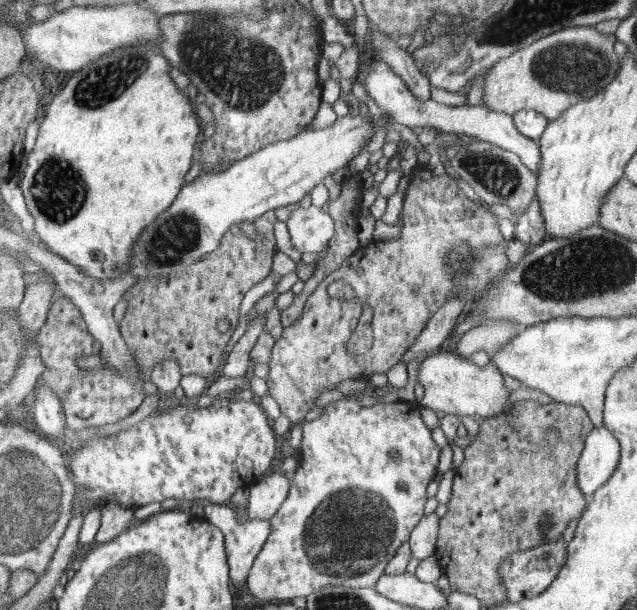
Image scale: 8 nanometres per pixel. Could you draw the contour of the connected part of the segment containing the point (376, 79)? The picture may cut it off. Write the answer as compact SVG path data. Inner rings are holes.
M378 60L370 66L362 66L358 74L362 78L364 90L377 107L384 109L384 113L390 116L392 123L398 123L414 131L422 127L433 127L446 134L465 134L476 139L496 144L502 148L515 152L536 174L540 174L540 162L542 162L542 150L540 142L524 136L515 127L513 116L491 110L486 104L478 106L450 107L435 102L433 99L424 102L408 89L402 77L398 76L392 67L384 60Z

